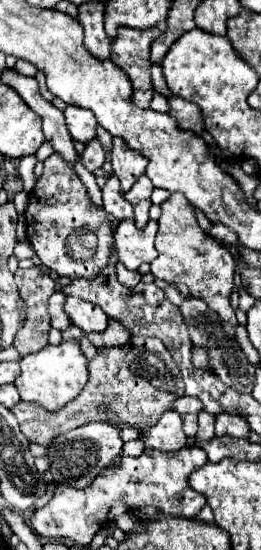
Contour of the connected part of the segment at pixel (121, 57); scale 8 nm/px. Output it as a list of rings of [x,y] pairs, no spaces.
[[[121,26],[117,36],[111,42],[111,60],[131,78],[133,84],[133,102],[141,108],[149,108],[153,96],[153,84],[149,74],[149,46],[155,38],[161,36],[159,28],[133,30]]]

